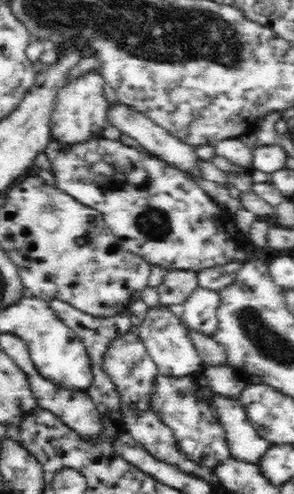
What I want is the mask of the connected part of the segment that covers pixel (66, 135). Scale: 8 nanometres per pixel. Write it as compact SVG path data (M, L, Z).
M101 69L88 71L59 89L56 103L51 117L51 133L55 134L60 142L72 143L86 139L89 134L98 134L98 129L108 122L107 113L109 104L104 96L104 87L107 79L104 78Z

